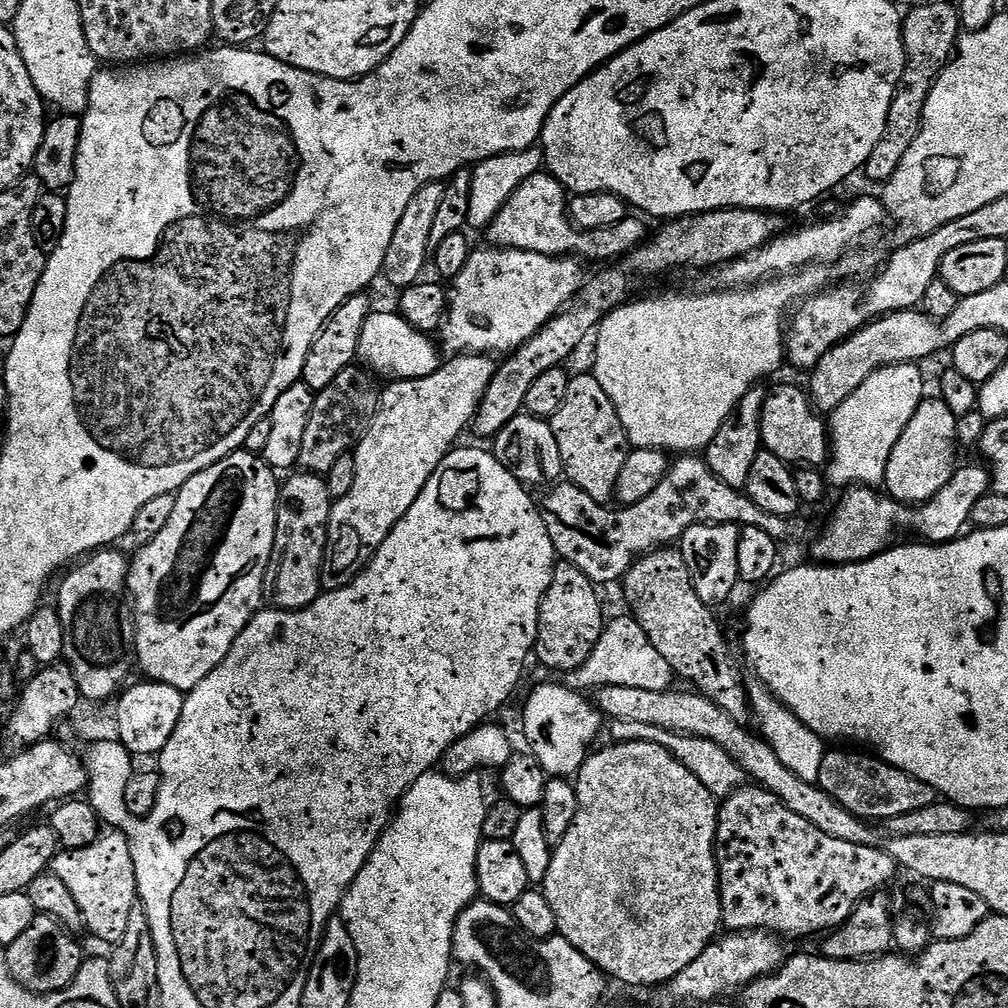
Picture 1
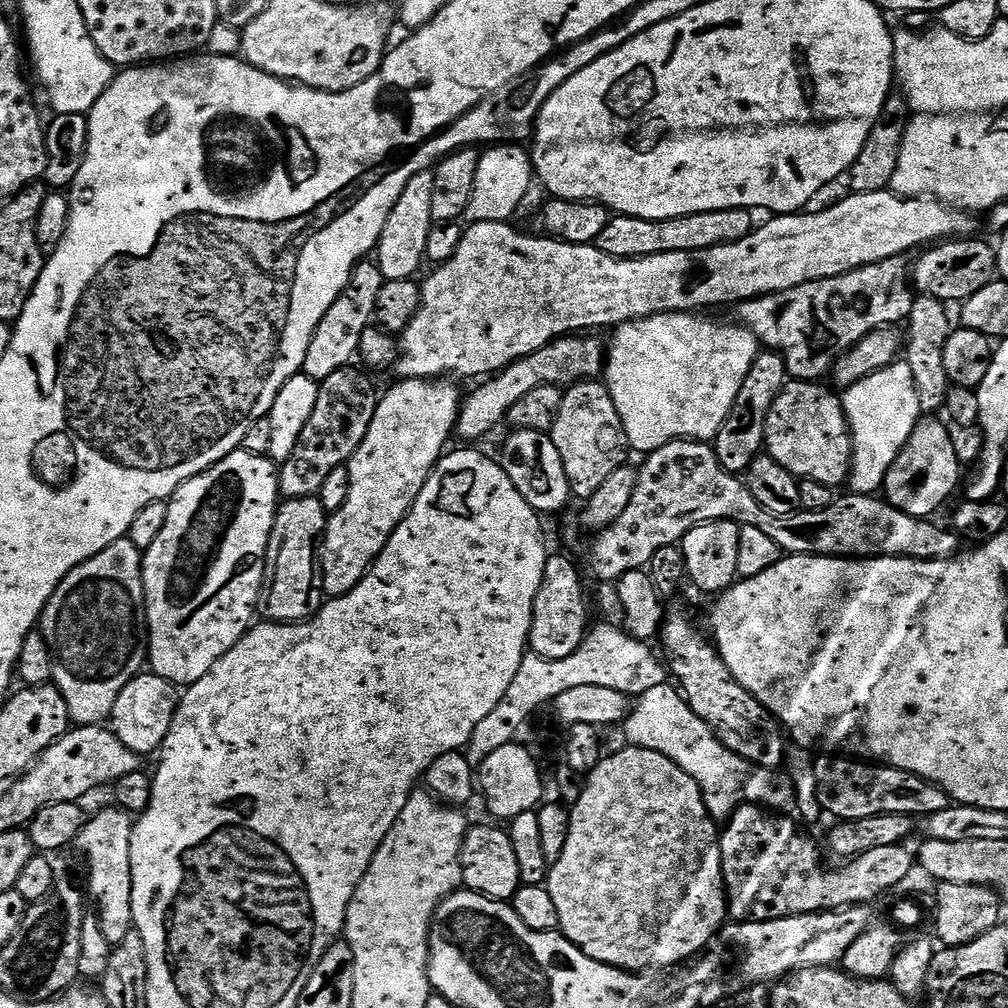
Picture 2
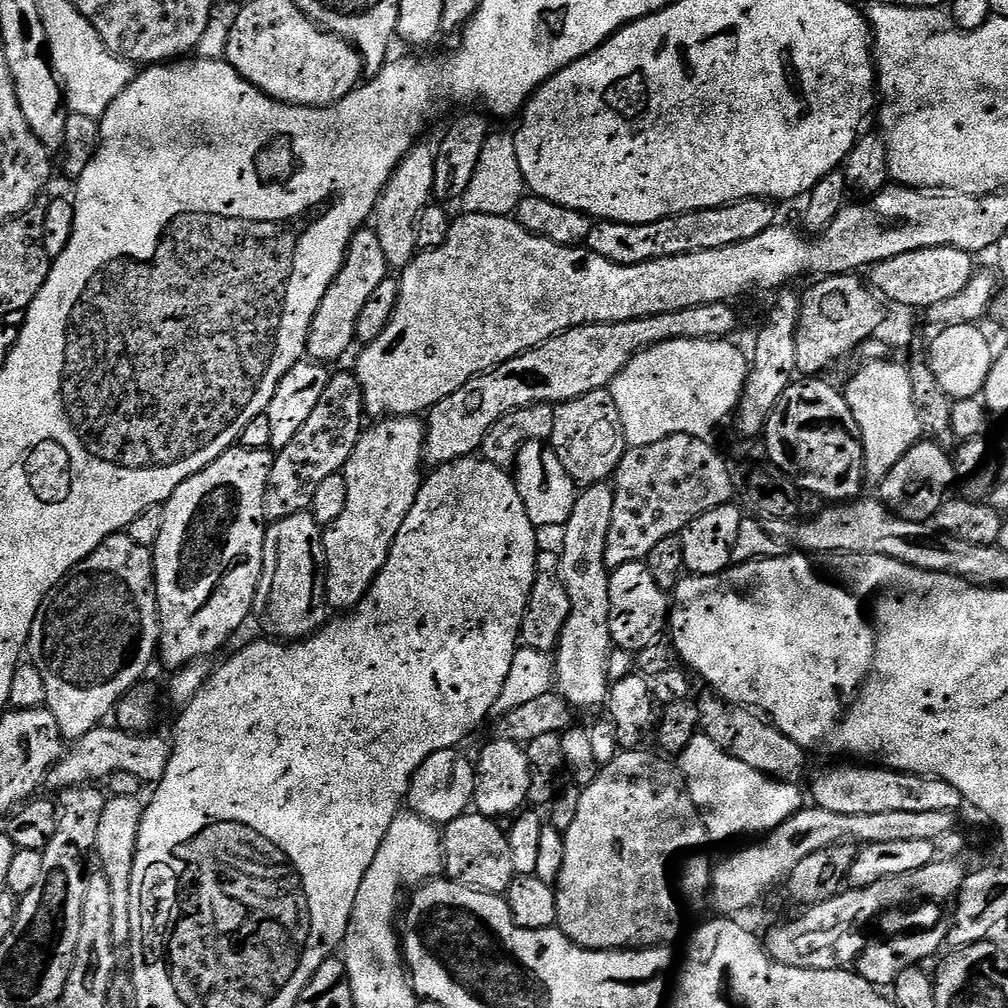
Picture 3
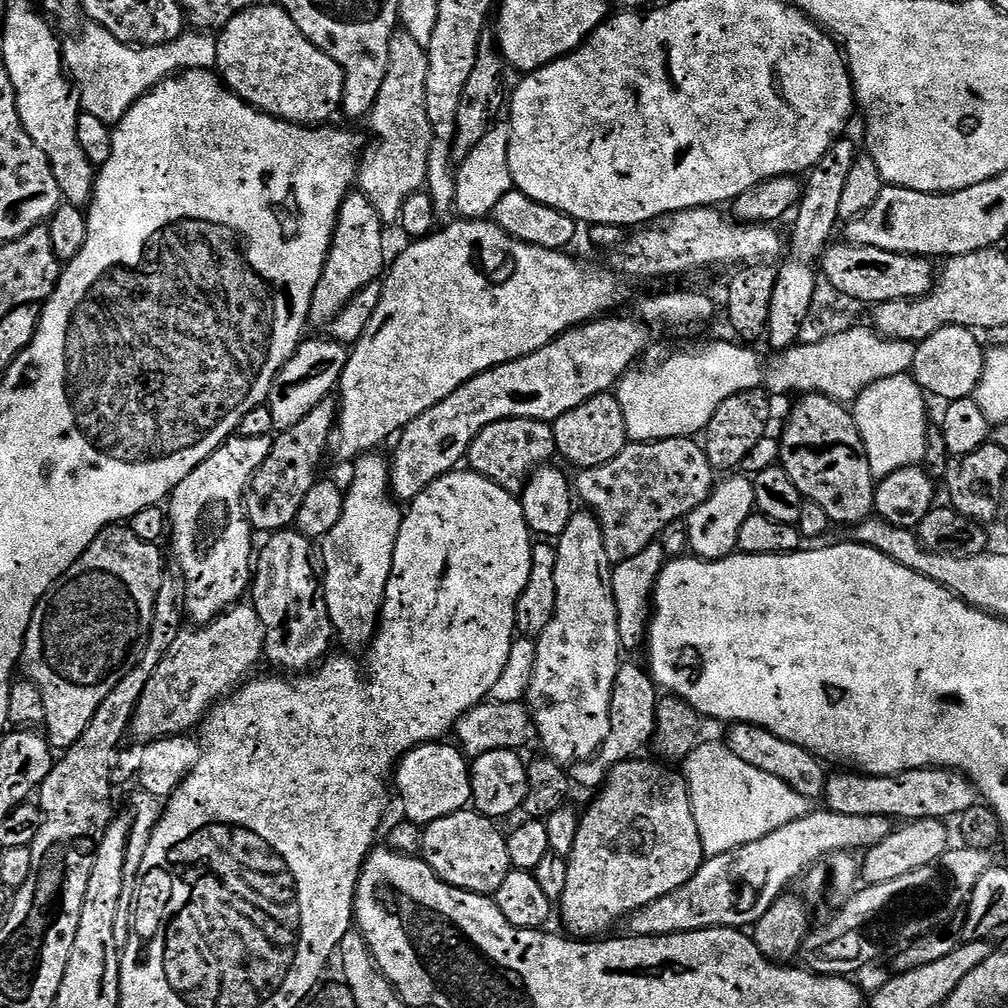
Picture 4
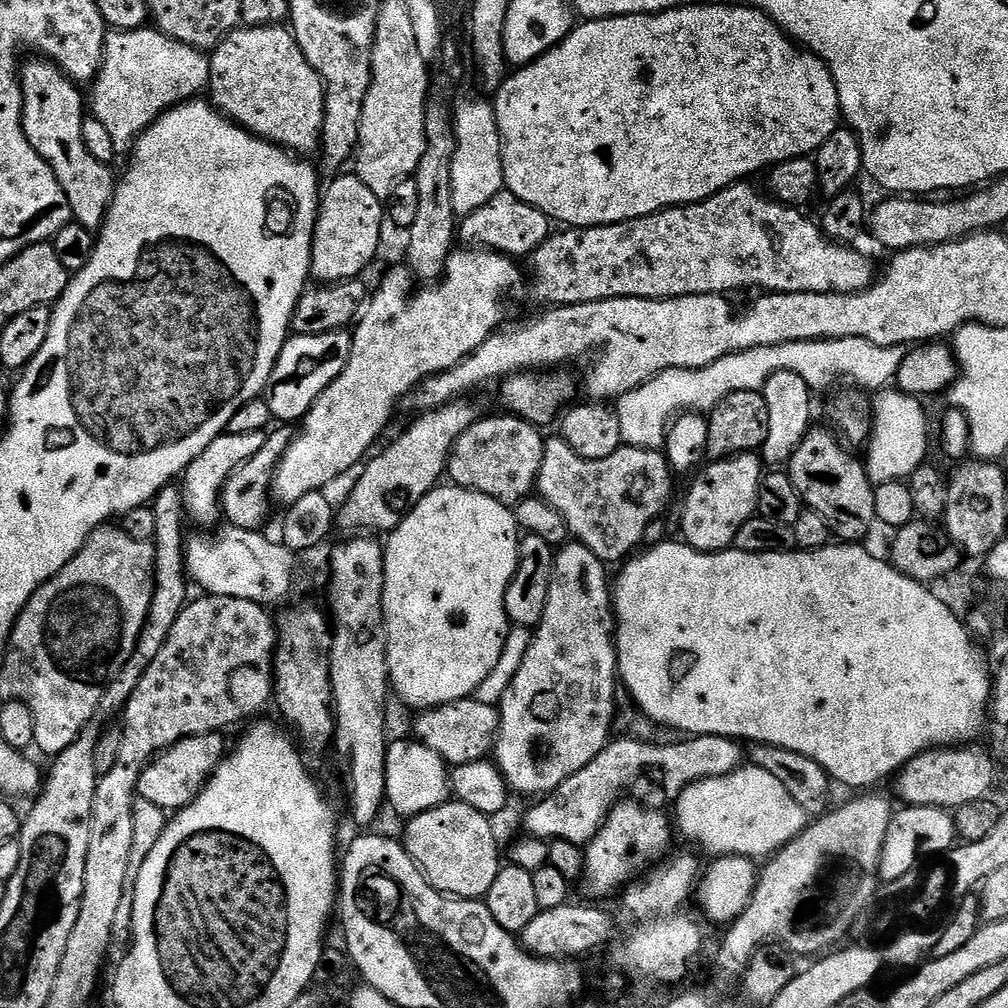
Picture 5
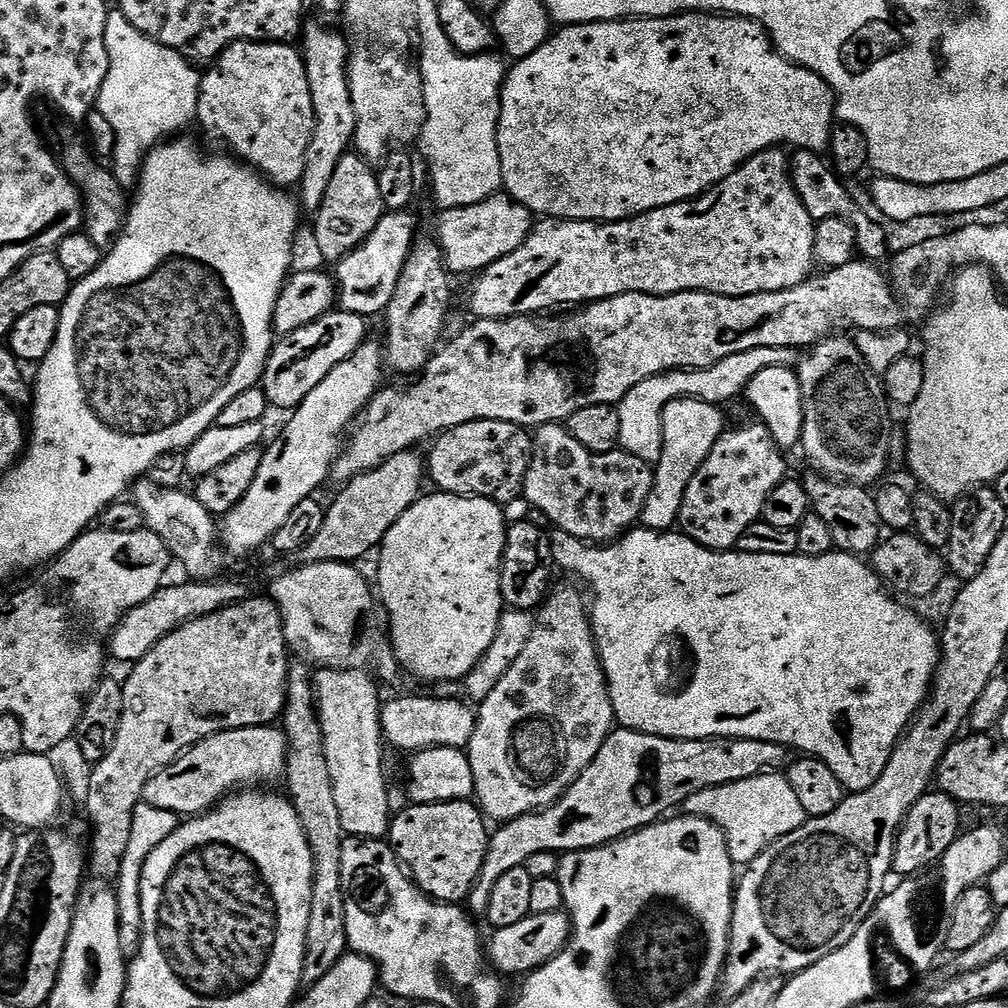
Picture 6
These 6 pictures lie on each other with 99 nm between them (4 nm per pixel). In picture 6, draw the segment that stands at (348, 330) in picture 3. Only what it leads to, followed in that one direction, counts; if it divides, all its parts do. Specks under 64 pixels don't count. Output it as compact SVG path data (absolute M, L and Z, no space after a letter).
M349 154L338 162L338 170L334 170L334 178L330 178L330 190L326 190L326 198L322 200L322 206L314 214L316 220L316 248L324 260L339 262L343 256L349 256L364 241L370 238L374 226L378 226L380 219L386 215L386 209L382 202L382 190L378 190L376 181L377 173L372 172L373 165L359 154Z

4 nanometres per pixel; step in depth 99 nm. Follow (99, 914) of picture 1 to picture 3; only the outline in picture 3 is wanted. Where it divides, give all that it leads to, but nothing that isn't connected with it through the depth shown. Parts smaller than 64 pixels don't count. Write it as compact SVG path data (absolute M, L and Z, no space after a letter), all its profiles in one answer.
M109 795L98 822L98 838L95 855L100 856L99 867L110 882L110 894L114 905L114 942L117 949L129 947L132 939L130 930L130 882L134 874L134 858L140 843L140 823L144 817L145 805L135 796Z

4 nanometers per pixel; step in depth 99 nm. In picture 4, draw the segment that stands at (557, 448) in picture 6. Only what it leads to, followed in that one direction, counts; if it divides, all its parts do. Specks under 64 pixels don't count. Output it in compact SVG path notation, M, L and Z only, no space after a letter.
M675 436L669 440L652 440L648 444L629 442L610 462L597 468L585 468L577 471L576 492L585 509L592 511L602 526L604 549L608 561L613 566L625 562L636 554L641 553L650 543L659 541L663 532L675 520L683 521L712 493L714 487L714 471L707 461L703 447L695 439L687 436Z

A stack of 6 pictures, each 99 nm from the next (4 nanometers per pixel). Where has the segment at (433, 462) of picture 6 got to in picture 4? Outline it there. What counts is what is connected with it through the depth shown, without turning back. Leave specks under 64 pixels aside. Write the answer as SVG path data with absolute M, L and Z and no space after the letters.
M506 418L502 422L494 422L482 430L474 438L466 457L466 464L471 471L490 478L502 490L523 493L533 472L537 468L547 465L551 456L557 455L554 442L554 430L547 420L534 418Z

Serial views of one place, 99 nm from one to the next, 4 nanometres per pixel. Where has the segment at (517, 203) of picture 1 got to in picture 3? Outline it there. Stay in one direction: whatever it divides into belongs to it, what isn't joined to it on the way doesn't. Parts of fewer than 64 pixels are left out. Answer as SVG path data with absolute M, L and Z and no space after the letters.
M757 198L736 200L733 204L723 204L721 208L699 208L649 224L623 224L605 220L593 227L587 247L615 264L641 264L691 252L718 250L722 246L734 246L738 242L758 238L758 234L777 223L776 208L775 203Z

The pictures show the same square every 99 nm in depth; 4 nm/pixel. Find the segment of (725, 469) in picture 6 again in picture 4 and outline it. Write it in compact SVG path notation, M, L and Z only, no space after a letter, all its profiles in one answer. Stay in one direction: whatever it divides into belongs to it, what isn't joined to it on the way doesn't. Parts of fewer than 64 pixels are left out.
M732 474L715 485L712 493L702 502L702 506L695 508L692 513L686 517L688 524L688 544L692 547L691 555L702 560L721 560L727 556L733 555L738 549L738 534L742 526L746 523L746 518L750 518L756 512L756 499L754 498L754 486L751 479L744 474Z

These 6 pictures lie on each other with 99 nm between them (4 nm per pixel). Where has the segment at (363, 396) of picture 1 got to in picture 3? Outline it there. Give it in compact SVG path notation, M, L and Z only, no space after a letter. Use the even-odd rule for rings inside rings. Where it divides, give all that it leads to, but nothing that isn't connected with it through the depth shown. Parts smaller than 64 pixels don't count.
M351 371L329 375L326 390L322 390L322 398L318 398L318 406L306 418L302 430L275 453L264 495L264 515L269 521L290 518L290 514L311 509L318 485L330 478L330 474L340 472L350 454L354 454L354 446L366 428L364 420L362 386L356 375ZM304 456L312 464L304 464Z

